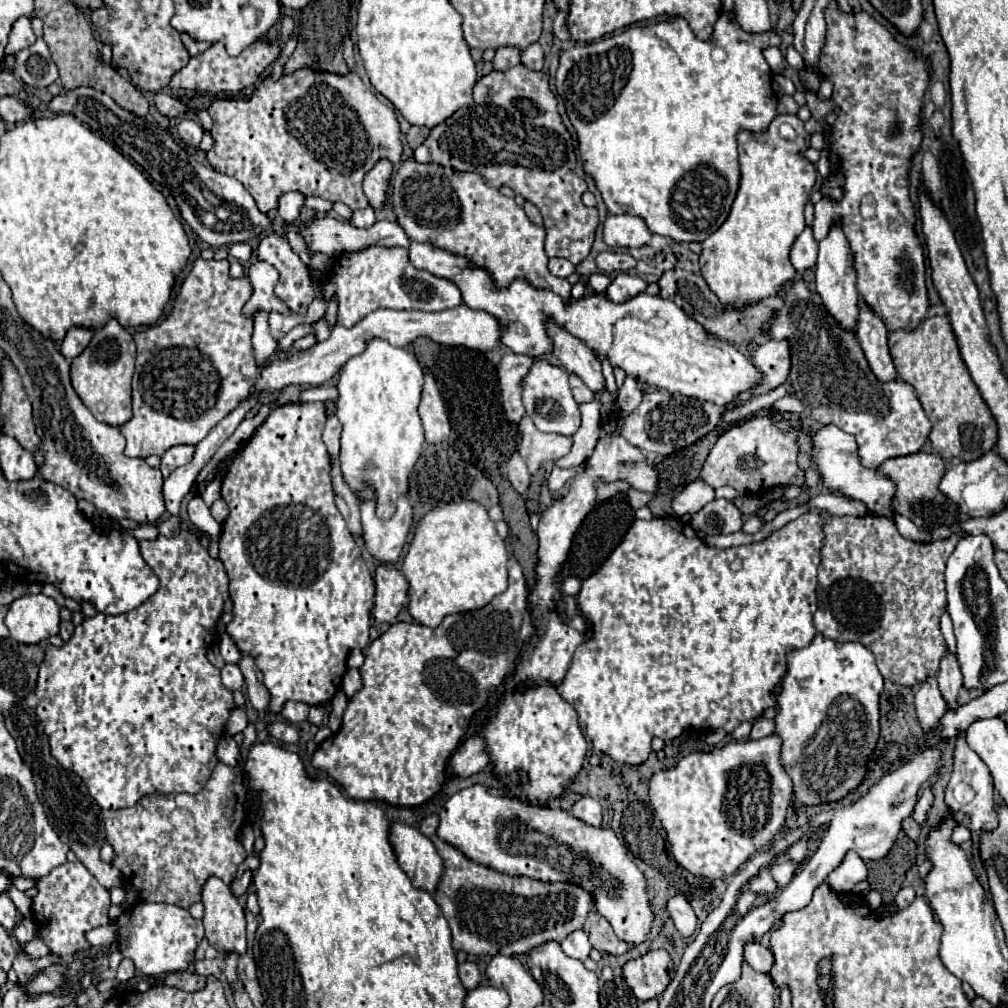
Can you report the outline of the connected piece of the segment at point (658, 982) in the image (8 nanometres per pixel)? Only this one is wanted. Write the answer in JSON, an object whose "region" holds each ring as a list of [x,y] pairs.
{"region":[[[666,949],[648,951],[646,955],[630,959],[622,965],[622,979],[632,989],[636,999],[648,1001],[650,997],[658,997],[670,983],[670,961],[672,957]]]}

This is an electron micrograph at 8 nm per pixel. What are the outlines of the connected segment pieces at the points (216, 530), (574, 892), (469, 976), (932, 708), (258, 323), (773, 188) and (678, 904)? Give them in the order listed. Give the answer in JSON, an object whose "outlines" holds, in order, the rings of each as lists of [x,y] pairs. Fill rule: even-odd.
{"outlines":[[[[196,495],[196,497],[190,499],[190,503],[188,503],[188,517],[208,537],[212,537],[212,539],[220,537],[220,523],[214,521],[214,517],[210,515],[210,509],[204,505],[202,497]]],[[[428,815],[420,823],[420,833],[434,843],[444,861],[444,873],[432,897],[448,919],[456,951],[490,957],[524,955],[534,945],[542,945],[546,941],[560,943],[574,929],[584,929],[590,935],[592,947],[602,953],[624,955],[630,949],[630,945],[618,939],[612,931],[612,925],[596,911],[594,897],[586,889],[564,881],[544,883],[524,875],[512,877],[486,869],[484,865],[468,859],[450,843],[438,839],[436,827],[438,815]]],[[[466,961],[466,963],[462,963],[460,965],[460,981],[462,981],[462,985],[468,989],[468,991],[472,991],[472,989],[476,989],[476,985],[480,983],[480,971],[478,971],[478,965],[476,963],[472,963],[472,961]]],[[[936,677],[926,679],[920,689],[916,691],[916,717],[924,733],[940,731],[940,719],[948,711],[946,701],[942,701],[942,695],[938,693],[938,683]]],[[[256,311],[254,315],[254,335],[252,335],[252,345],[254,345],[254,353],[256,359],[260,363],[264,363],[276,349],[276,339],[270,337],[270,329],[268,329],[268,311]]],[[[778,115],[770,123],[766,133],[750,133],[750,131],[738,133],[738,147],[740,147],[738,153],[740,153],[740,173],[742,173],[740,189],[728,219],[722,223],[722,227],[716,233],[712,233],[706,241],[702,241],[702,253],[700,253],[700,275],[708,283],[710,291],[720,299],[726,311],[742,309],[766,297],[774,297],[786,283],[790,283],[798,275],[788,255],[790,255],[792,243],[806,227],[804,205],[818,177],[816,167],[802,155],[810,147],[808,141],[810,141],[810,135],[806,133],[804,123],[796,115]],[[782,123],[788,123],[794,127],[794,131],[798,133],[794,141],[786,141],[780,137],[778,127]]],[[[682,893],[670,897],[666,909],[668,909],[668,913],[670,913],[676,929],[678,929],[684,937],[690,937],[690,935],[694,933],[694,929],[696,929],[696,921],[698,921],[698,919],[696,919],[696,915],[694,915],[694,909],[692,909],[688,897],[682,895]]]]}

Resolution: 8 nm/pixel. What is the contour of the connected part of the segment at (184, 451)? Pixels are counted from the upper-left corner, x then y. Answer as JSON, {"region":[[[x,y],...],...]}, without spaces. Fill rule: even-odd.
{"region":[[[176,445],[176,447],[170,447],[164,455],[162,455],[162,465],[160,465],[160,471],[164,477],[168,477],[174,469],[190,463],[194,455],[194,445]]]}

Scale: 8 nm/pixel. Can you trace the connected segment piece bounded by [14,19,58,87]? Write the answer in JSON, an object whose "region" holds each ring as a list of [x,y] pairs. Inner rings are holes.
{"region":[[[32,19],[34,27],[38,27],[38,39],[30,49],[22,49],[16,55],[16,75],[34,87],[48,87],[58,79],[58,69],[52,61],[48,45],[42,39],[42,21]]]}

